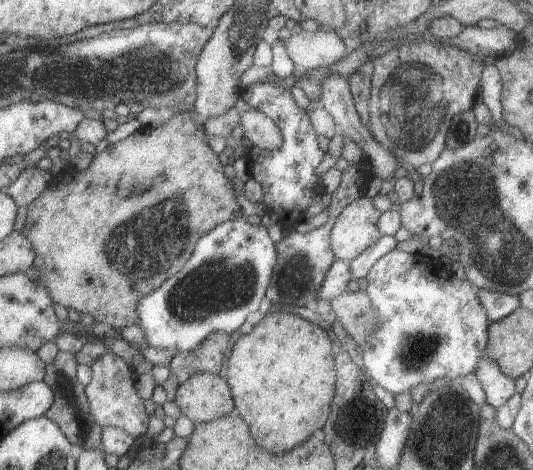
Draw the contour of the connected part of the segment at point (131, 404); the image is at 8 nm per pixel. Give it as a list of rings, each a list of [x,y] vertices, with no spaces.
[[[113,351],[99,358],[91,367],[93,368],[93,379],[90,384],[87,384],[87,395],[95,419],[103,428],[111,426],[123,428],[135,438],[146,434],[148,426],[150,426],[151,414],[145,407],[145,400],[136,388],[139,374],[124,358]]]

